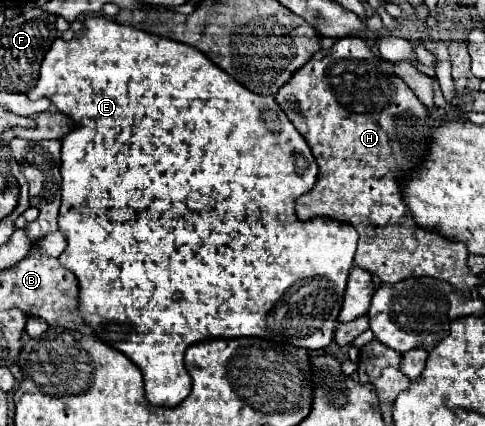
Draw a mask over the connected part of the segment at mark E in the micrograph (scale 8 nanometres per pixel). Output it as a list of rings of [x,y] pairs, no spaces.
[[[90,16],[82,22],[82,30],[80,32],[74,32],[72,40],[62,40],[62,38],[56,38],[50,46],[50,50],[46,52],[42,64],[40,64],[40,76],[38,76],[38,82],[36,86],[28,92],[28,98],[30,100],[38,100],[38,98],[48,98],[52,100],[52,104],[66,116],[70,116],[76,126],[74,126],[74,132],[66,134],[61,139],[61,164],[60,173],[62,177],[61,184],[61,206],[60,206],[60,218],[58,218],[58,226],[60,230],[66,234],[68,238],[68,246],[66,250],[60,254],[60,262],[64,268],[72,270],[78,278],[78,284],[80,284],[80,312],[86,320],[86,324],[96,332],[96,336],[120,350],[122,354],[126,354],[140,370],[142,370],[142,376],[144,376],[144,388],[146,388],[146,398],[152,406],[162,406],[162,408],[174,408],[178,406],[184,398],[188,398],[190,390],[192,390],[192,378],[188,376],[186,368],[184,368],[184,352],[188,346],[196,344],[196,342],[204,342],[204,340],[212,340],[212,338],[242,338],[242,336],[262,336],[262,338],[268,338],[268,340],[278,340],[278,342],[288,342],[292,346],[302,346],[302,348],[308,348],[308,350],[320,350],[320,348],[326,348],[332,340],[334,340],[334,330],[336,330],[336,324],[338,324],[338,312],[340,312],[340,306],[342,306],[342,300],[344,300],[344,290],[346,290],[346,280],[348,280],[348,272],[352,268],[352,260],[354,260],[354,252],[356,252],[356,244],[358,244],[358,232],[354,226],[350,224],[344,224],[344,222],[336,222],[336,220],[330,220],[330,218],[314,218],[310,222],[302,222],[296,218],[296,212],[294,212],[294,200],[302,194],[306,194],[314,184],[316,184],[316,178],[318,178],[318,166],[316,166],[316,160],[310,152],[310,146],[306,144],[306,140],[302,138],[302,134],[294,128],[294,124],[288,120],[288,116],[282,112],[282,108],[278,106],[278,102],[272,98],[272,96],[260,96],[260,94],[254,94],[250,92],[248,88],[244,88],[242,84],[238,84],[234,78],[230,78],[224,70],[218,70],[218,66],[214,66],[202,52],[198,52],[196,48],[188,48],[188,44],[180,44],[180,42],[174,42],[170,38],[162,38],[162,36],[156,36],[156,34],[148,34],[148,32],[142,32],[142,30],[136,30],[132,26],[122,26],[110,18],[102,18],[102,16]]]

